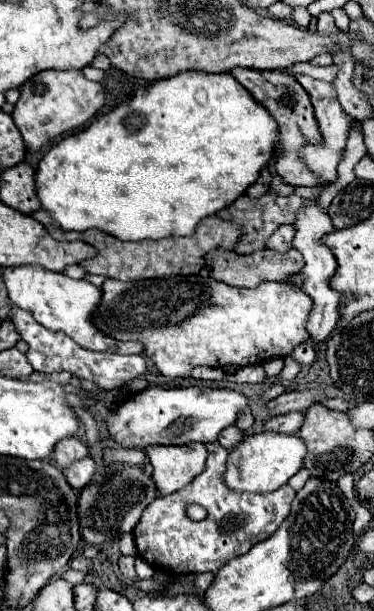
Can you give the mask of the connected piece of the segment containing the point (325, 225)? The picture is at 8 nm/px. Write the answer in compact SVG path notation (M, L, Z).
M306 200L306 206L302 208L302 214L298 216L298 222L294 222L296 226L296 236L294 236L294 248L298 252L302 252L304 256L304 270L300 272L302 274L302 286L308 290L310 298L314 298L314 310L308 318L308 324L306 328L310 330L310 336L314 342L324 342L332 330L336 328L336 322L340 318L338 314L338 298L340 298L340 292L336 292L332 286L330 286L330 280L332 276L336 274L338 270L338 262L334 258L334 254L330 254L330 248L326 248L322 244L322 236L328 234L328 232L334 232L334 224L330 220L330 216L318 208L318 204L314 200Z

